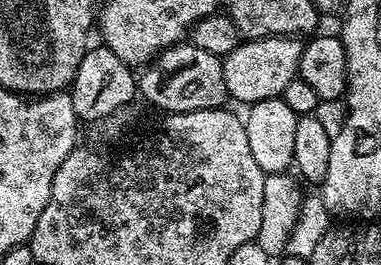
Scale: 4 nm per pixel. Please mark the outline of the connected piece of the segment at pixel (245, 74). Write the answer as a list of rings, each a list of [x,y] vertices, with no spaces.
[[[260,37],[243,40],[228,56],[222,58],[227,94],[233,100],[235,97],[236,100],[243,101],[243,106],[246,107],[255,105],[257,101],[281,97],[285,85],[292,83],[292,79],[298,76],[302,47],[303,42],[298,37]]]

